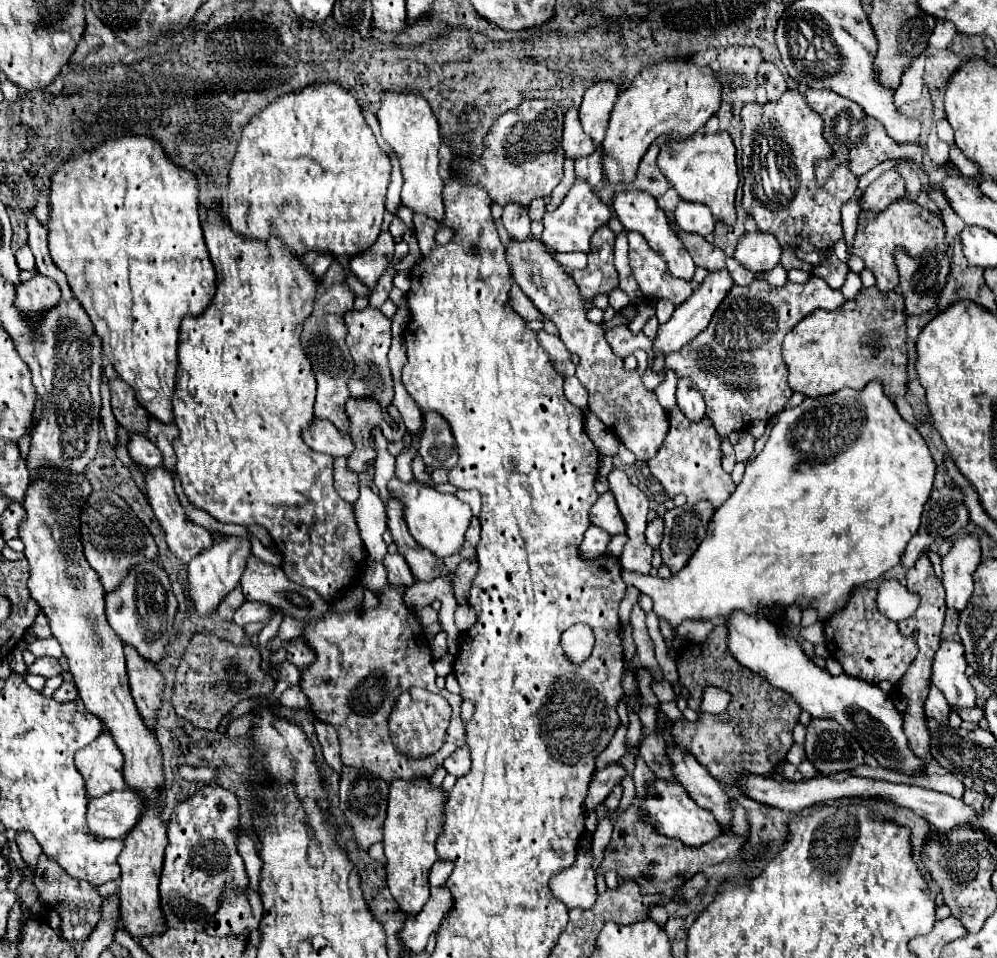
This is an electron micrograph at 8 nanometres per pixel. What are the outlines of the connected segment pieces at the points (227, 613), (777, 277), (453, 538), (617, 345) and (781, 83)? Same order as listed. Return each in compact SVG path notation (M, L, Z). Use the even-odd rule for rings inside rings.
M239 586L235 590L231 590L231 594L227 594L227 598L223 598L223 602L217 606L217 612L223 620L233 620L233 612L245 602L243 592L239 590Z
M779 264L779 266L775 266L773 270L769 270L769 272L765 272L763 276L759 276L759 280L765 280L765 282L775 284L775 286L783 286L783 284L787 282L787 270Z
M391 478L387 484L387 490L395 496L401 498L403 502L403 518L407 522L409 534L427 550L431 550L435 556L441 560L447 556L457 554L457 550L463 544L465 530L471 522L471 508L461 502L453 494L441 494L429 484L421 484L417 480L413 482L401 482L399 478Z
M615 326L615 328L611 328L611 330L607 330L605 332L605 336L607 336L607 342L611 344L611 348L613 348L613 352L619 356L619 358L627 358L629 354L633 354L635 350L642 349L644 350L650 357L655 358L655 353L653 352L653 342L649 340L645 334L633 334L631 330L629 330L629 326Z
M763 62L759 66L759 74L757 74L757 80L761 86L767 88L767 96L771 102L779 100L781 94L789 88L787 86L787 80L785 80L785 74L773 64L773 62Z

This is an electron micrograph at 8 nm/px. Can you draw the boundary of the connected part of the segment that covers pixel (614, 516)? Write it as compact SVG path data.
M605 492L597 498L597 502L591 506L591 524L603 528L611 536L625 532L625 522L619 514L615 496L611 492Z

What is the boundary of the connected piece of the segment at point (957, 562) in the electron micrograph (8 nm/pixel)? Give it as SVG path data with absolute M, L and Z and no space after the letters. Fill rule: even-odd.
M963 534L955 540L951 552L943 556L943 586L947 592L947 606L953 606L955 610L963 610L967 606L969 596L973 594L973 572L977 564L981 562L981 542L975 534Z

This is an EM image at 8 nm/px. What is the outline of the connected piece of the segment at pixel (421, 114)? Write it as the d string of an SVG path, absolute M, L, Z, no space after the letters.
M383 94L383 104L379 106L377 120L381 124L381 132L385 142L397 154L403 172L403 190L401 202L409 206L413 212L421 212L429 218L443 218L443 180L439 176L439 146L441 134L437 118L433 116L425 98L415 94Z

